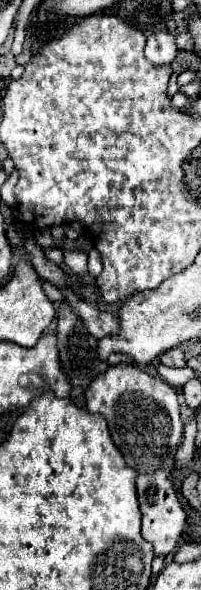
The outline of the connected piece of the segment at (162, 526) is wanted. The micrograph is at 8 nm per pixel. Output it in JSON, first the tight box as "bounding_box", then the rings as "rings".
{"bounding_box":[137,469,185,557],"rings":[[[161,469],[151,475],[139,475],[137,477],[137,495],[139,495],[141,513],[143,513],[141,535],[145,541],[149,541],[153,545],[155,557],[167,557],[169,553],[175,551],[177,539],[181,537],[181,531],[185,527],[185,511],[177,499],[177,491],[173,487],[173,477]]]}

